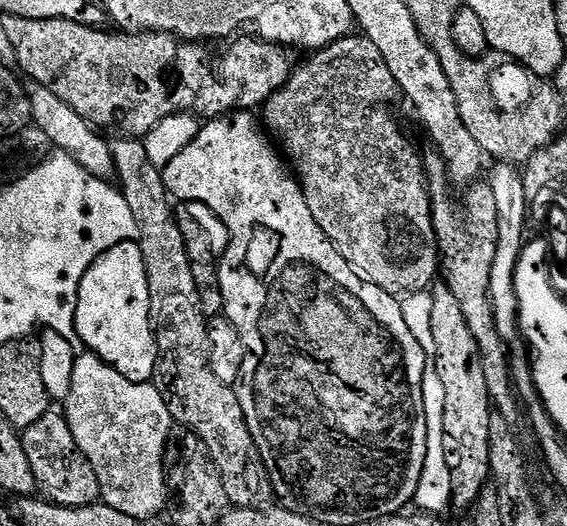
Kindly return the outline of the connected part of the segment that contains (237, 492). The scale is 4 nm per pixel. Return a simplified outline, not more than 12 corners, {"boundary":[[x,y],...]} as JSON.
{"boundary":[[110,143],[135,214],[157,335],[156,384],[205,444],[230,505],[271,478],[236,391],[209,365],[209,325],[162,169]]}

